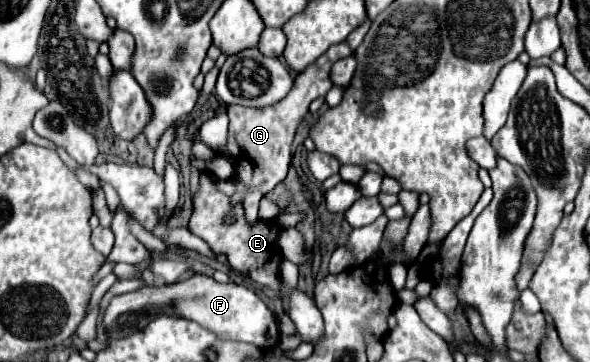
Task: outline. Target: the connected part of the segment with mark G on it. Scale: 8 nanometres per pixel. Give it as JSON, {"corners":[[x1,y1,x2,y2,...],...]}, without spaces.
{"corners":[[342,41,342,45,332,45,318,61,314,61,314,65,308,65,302,73,298,73,292,91,274,105,268,105,262,109,256,109,256,107,252,109,252,107,242,107,242,105,228,107,228,117,230,117,228,145,224,151,220,151,220,155,230,159,236,169,234,183,238,185,238,193,232,197,234,203,242,203,246,185,254,185,266,195,286,177,288,165,290,165,290,145,292,145,298,123,308,113,308,105,316,97,324,97,328,89,332,87,330,67,334,65,334,61,344,59,350,53,352,49,346,45,346,41]]}

